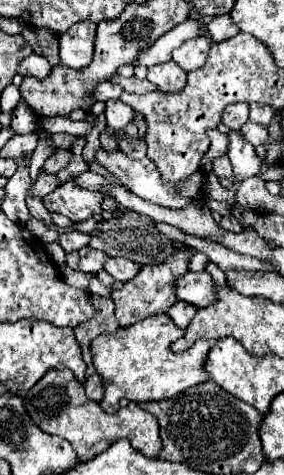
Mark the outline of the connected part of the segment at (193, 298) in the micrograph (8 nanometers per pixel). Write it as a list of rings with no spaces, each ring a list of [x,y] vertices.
[[[187,271],[185,275],[177,277],[177,299],[195,307],[207,307],[209,303],[213,303],[217,299],[217,293],[211,275],[207,271]]]

